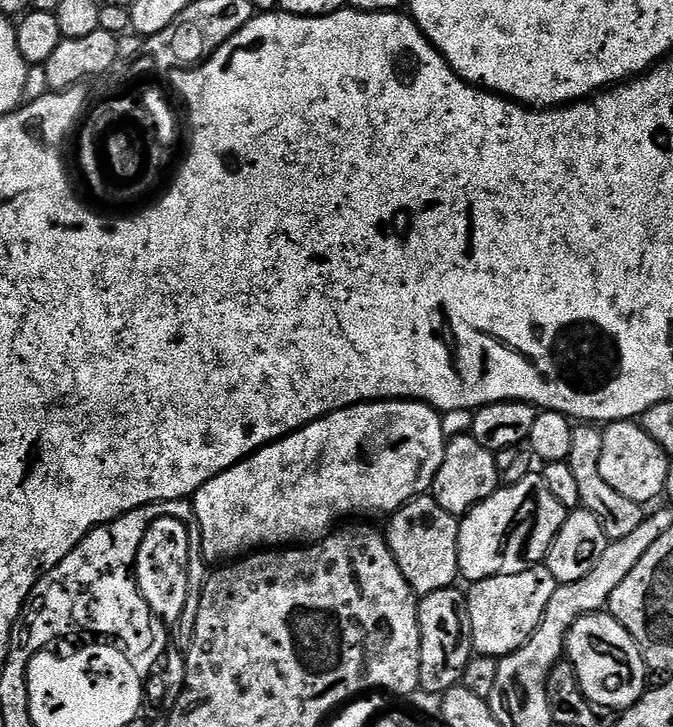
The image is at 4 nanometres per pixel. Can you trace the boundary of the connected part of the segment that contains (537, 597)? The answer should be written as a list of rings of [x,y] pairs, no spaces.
[[[533,566],[511,576],[491,576],[475,581],[467,589],[468,613],[473,653],[481,656],[508,656],[518,650],[534,634],[554,590],[558,587],[554,574],[546,566]]]

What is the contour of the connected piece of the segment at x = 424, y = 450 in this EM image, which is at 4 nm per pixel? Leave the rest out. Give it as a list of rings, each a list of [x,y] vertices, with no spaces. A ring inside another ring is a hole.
[[[374,400],[367,404],[352,404],[348,408],[340,408],[336,412],[324,416],[321,420],[315,420],[312,424],[276,440],[273,444],[265,444],[257,452],[240,460],[234,466],[230,466],[222,474],[210,478],[196,491],[194,497],[194,519],[200,527],[198,543],[201,557],[209,565],[216,566],[221,562],[231,561],[233,558],[243,557],[257,550],[280,550],[285,546],[307,546],[324,539],[333,531],[336,519],[340,522],[349,518],[372,518],[368,516],[384,516],[396,512],[409,500],[425,495],[432,487],[432,480],[438,474],[438,466],[442,466],[444,457],[444,445],[446,438],[442,434],[441,413],[428,404],[421,404],[419,400]]]

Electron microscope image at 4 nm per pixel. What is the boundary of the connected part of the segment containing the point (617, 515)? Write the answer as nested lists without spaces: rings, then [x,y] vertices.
[[[576,426],[572,429],[570,438],[570,454],[567,464],[574,474],[578,485],[578,491],[582,494],[580,507],[590,510],[594,518],[602,524],[602,530],[606,534],[608,541],[618,538],[626,538],[626,534],[638,530],[638,526],[643,522],[646,512],[638,502],[630,502],[630,498],[622,498],[618,490],[612,489],[602,478],[602,473],[598,471],[598,454],[602,452],[602,431],[596,426]]]

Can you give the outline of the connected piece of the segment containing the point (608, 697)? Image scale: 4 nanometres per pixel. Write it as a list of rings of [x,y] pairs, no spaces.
[[[593,614],[578,618],[578,622],[574,622],[574,626],[568,631],[566,658],[576,671],[580,689],[597,709],[632,708],[644,697],[644,683],[650,679],[650,673],[644,666],[644,659],[634,638],[630,638],[630,634],[613,616]]]

